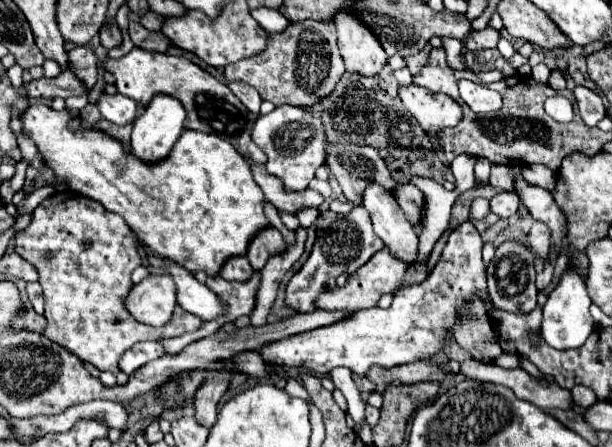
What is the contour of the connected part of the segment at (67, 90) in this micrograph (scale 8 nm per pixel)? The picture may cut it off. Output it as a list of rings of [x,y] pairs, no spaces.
[[[71,70],[61,72],[57,78],[31,80],[31,84],[25,84],[25,90],[29,96],[59,96],[59,98],[83,96],[85,92],[89,92]]]

